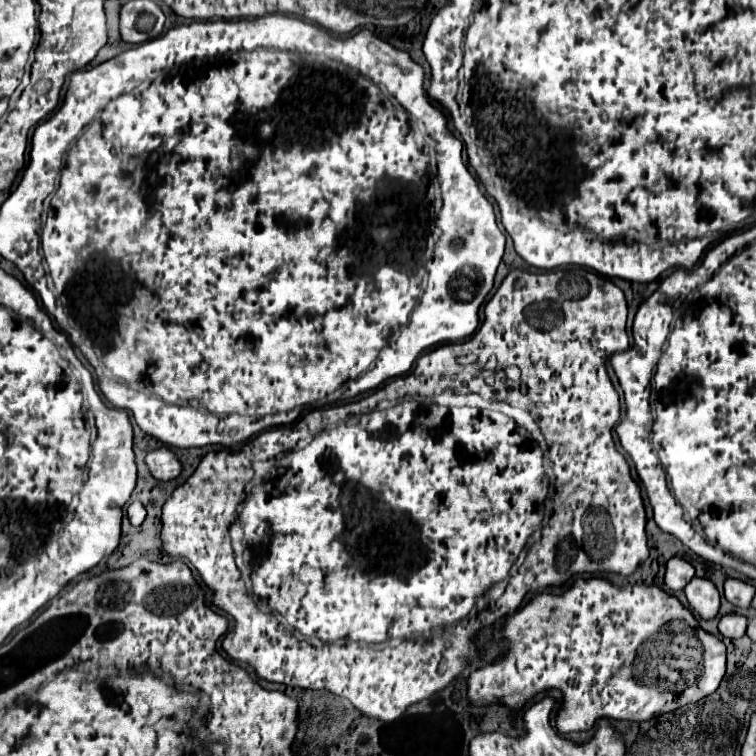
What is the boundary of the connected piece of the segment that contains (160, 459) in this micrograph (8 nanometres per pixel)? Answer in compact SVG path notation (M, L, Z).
M165 446L151 450L145 456L145 462L147 462L149 472L153 474L153 478L163 480L163 482L177 478L179 472L181 472L181 464L179 464L175 452L169 450L169 448L165 448Z

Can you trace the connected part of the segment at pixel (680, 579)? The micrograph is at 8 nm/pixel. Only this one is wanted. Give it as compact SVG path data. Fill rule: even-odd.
M673 556L667 562L667 572L665 572L665 584L669 590L683 590L685 584L689 582L689 578L695 576L695 568L685 562L681 556Z

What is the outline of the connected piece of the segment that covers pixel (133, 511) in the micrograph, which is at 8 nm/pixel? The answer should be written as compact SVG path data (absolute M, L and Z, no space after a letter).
M139 500L131 502L129 508L127 508L127 518L129 518L129 522L133 526L141 526L143 520L145 520L145 506Z

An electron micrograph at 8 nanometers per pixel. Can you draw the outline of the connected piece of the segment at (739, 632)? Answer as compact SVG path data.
M731 612L731 614L721 616L721 620L719 620L719 632L725 638L741 638L745 634L745 630L747 630L747 618L741 614Z

